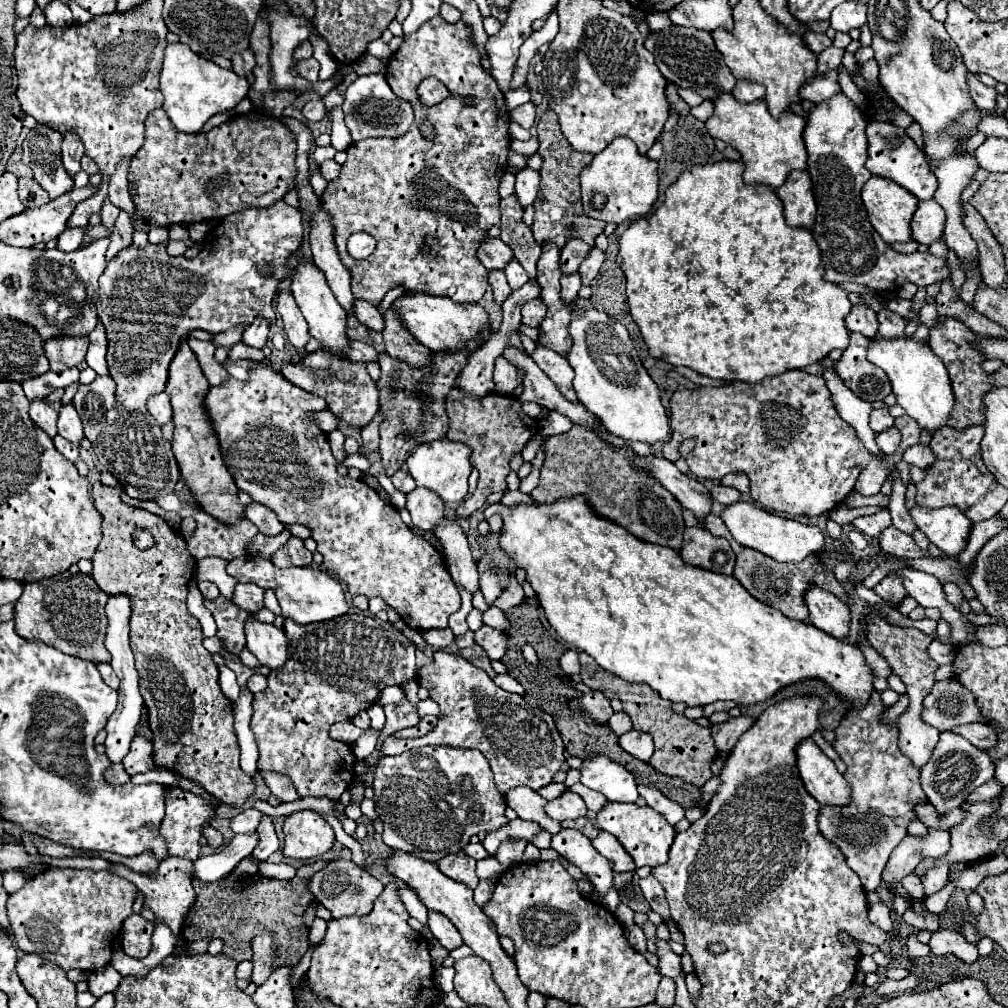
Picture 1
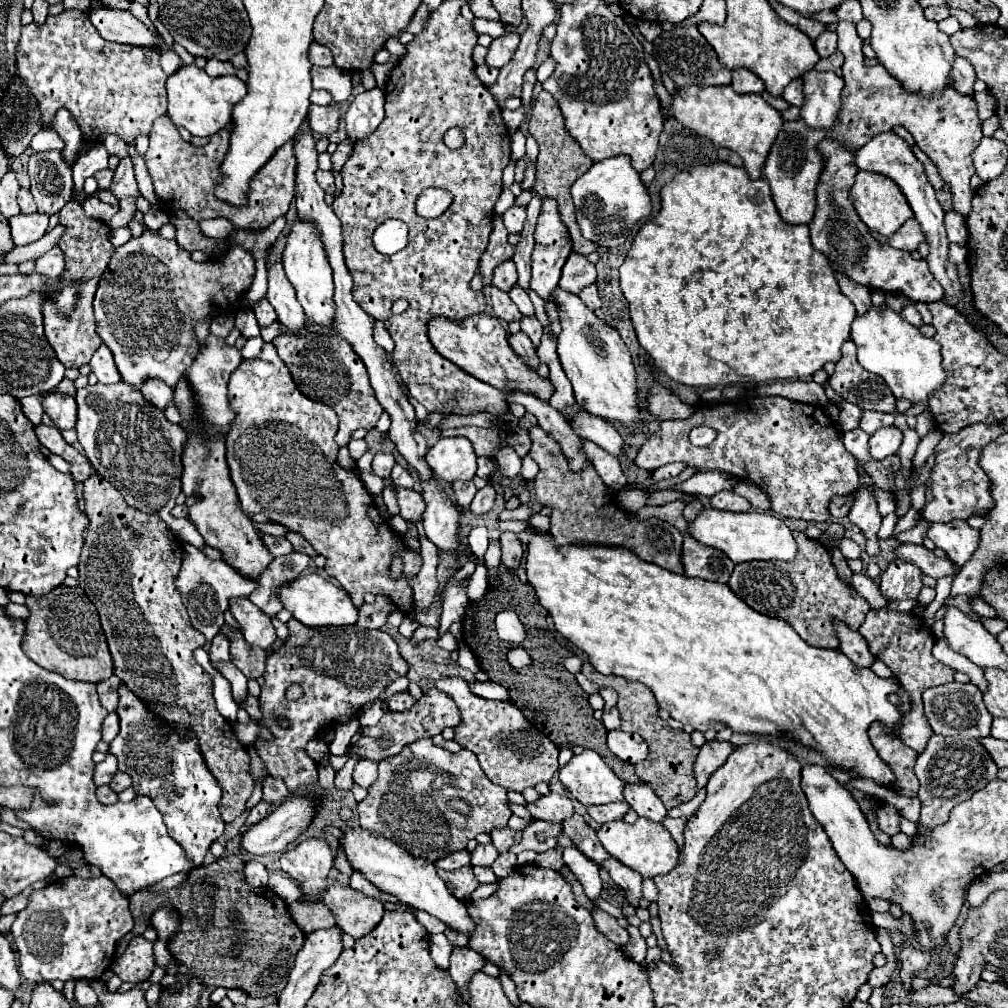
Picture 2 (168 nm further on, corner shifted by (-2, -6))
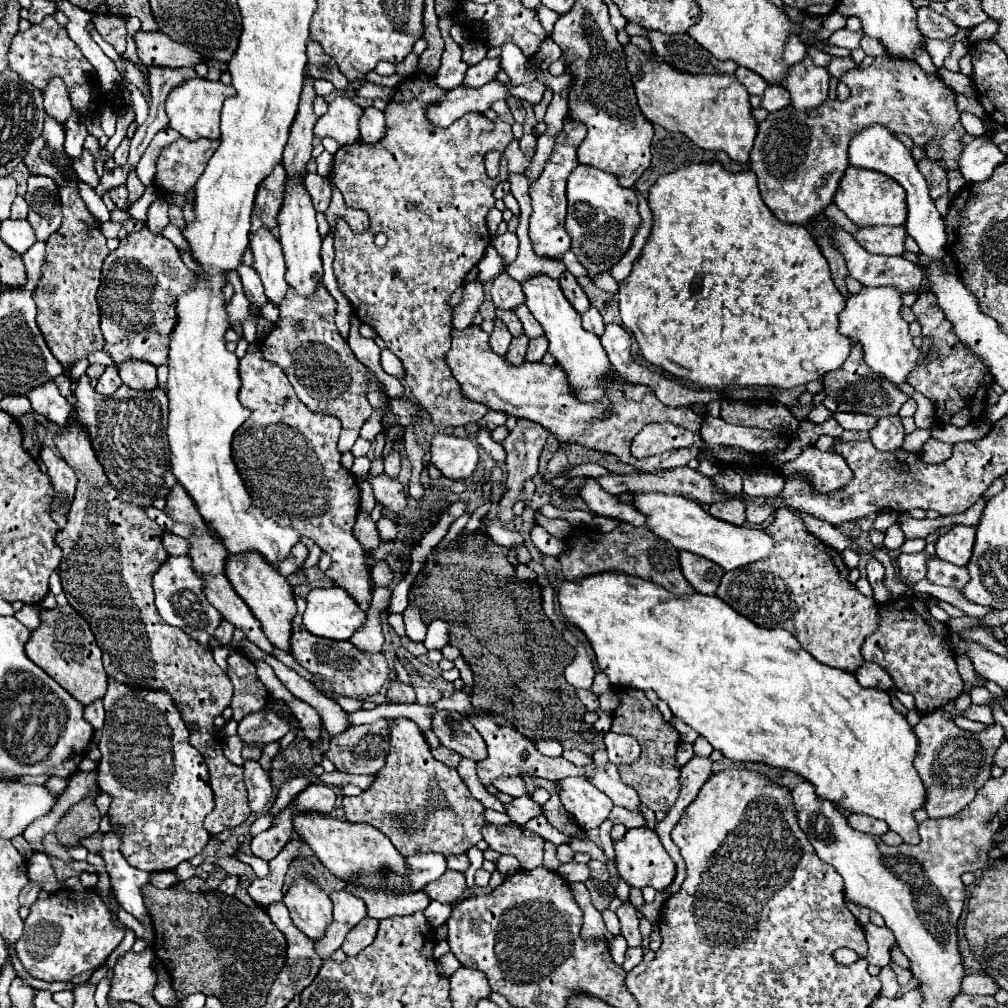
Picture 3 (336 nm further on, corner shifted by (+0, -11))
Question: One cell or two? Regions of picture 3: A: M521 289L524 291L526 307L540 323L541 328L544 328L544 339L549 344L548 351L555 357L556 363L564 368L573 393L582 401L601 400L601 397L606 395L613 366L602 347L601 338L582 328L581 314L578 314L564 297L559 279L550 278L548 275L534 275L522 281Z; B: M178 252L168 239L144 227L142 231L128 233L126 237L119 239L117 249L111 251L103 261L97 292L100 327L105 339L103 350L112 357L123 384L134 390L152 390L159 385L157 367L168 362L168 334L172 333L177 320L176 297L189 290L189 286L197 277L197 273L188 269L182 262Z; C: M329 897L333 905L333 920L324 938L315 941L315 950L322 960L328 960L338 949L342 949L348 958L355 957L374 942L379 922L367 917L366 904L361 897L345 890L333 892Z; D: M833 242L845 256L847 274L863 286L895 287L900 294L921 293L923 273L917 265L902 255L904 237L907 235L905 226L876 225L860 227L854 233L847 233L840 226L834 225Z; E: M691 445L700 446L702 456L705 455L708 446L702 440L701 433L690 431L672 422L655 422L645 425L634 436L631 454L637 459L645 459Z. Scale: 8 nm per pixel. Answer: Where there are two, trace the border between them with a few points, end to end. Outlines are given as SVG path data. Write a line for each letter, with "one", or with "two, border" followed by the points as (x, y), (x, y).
A: one
B: two, border (116, 365), (129, 358), (147, 360), (156, 368)
C: two, border (366, 917), (360, 920), (345, 935), (339, 946), (340, 948)
D: two, border (851, 233), (851, 236), (867, 252), (900, 256)
E: one

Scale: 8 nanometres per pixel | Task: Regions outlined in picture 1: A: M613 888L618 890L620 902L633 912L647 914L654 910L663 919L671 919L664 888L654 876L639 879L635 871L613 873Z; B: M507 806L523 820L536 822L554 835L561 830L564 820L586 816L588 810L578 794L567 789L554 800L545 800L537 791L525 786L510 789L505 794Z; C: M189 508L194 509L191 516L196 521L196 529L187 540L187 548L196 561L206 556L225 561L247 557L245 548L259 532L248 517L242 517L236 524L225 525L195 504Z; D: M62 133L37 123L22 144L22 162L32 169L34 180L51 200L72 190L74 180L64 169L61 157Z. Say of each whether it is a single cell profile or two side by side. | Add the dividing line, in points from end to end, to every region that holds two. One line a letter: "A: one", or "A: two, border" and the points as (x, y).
A: two, border (639, 879), (639, 888), (651, 909)
B: two, border (546, 800), (543, 810), (550, 817), (561, 822)
C: one
D: one

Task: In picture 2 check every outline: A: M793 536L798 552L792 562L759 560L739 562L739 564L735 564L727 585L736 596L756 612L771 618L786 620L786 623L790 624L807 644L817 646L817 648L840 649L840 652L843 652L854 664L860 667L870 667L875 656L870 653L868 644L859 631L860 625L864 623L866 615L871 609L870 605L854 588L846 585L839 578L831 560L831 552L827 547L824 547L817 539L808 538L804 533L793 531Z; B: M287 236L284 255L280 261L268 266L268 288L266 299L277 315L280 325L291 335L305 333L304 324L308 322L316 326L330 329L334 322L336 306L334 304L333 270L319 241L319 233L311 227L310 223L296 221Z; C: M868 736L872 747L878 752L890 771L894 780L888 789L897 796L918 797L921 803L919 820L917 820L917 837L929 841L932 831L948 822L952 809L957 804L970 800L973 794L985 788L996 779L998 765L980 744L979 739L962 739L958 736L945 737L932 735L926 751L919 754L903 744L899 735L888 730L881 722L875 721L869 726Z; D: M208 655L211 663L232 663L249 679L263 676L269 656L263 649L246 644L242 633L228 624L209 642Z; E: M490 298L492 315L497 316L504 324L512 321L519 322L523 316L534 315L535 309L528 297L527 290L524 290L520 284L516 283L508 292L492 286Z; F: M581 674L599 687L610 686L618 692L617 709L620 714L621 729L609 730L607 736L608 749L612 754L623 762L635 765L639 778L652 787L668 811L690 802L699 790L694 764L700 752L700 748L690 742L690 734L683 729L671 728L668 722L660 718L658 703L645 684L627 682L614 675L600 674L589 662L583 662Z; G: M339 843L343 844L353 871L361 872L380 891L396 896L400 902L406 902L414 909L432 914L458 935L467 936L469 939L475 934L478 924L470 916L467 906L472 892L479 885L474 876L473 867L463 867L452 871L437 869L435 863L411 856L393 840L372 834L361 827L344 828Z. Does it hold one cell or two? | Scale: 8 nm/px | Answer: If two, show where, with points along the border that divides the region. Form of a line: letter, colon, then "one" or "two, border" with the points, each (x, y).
A: two, border (858, 631), (849, 627), (841, 619), (835, 618), (831, 623), (839, 648)
B: two, border (281, 262), (284, 273), (293, 287), (295, 298), (302, 308), (305, 318)
C: two, border (919, 755), (913, 766), (913, 771), (919, 781), (918, 796)
D: two, border (219, 633), (229, 642), (228, 651), (231, 662)
E: two, border (508, 292), (507, 295), (523, 315)
F: two, border (620, 729), (637, 733), (647, 744), (647, 756), (635, 765)
G: two, border (437, 869), (437, 875), (447, 888), (459, 899), (466, 902)

